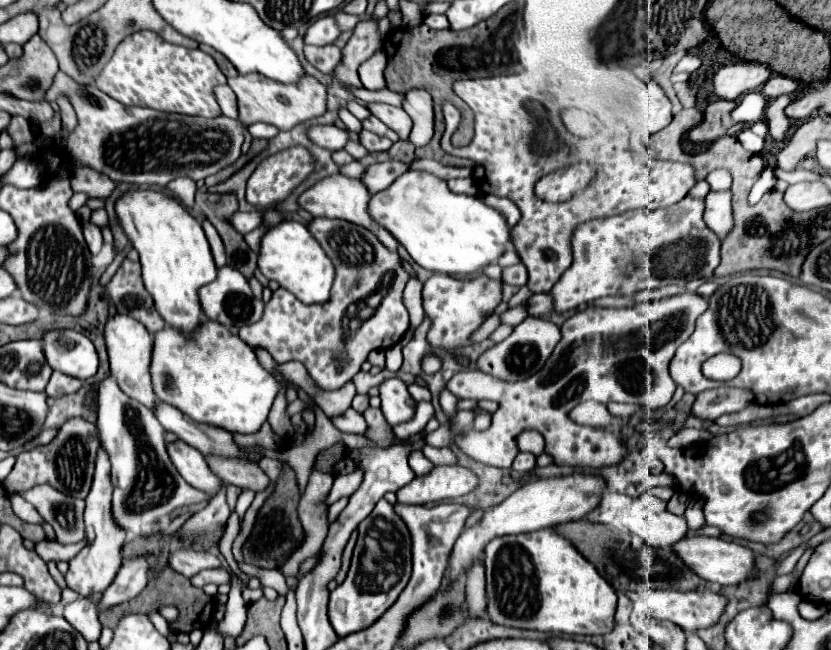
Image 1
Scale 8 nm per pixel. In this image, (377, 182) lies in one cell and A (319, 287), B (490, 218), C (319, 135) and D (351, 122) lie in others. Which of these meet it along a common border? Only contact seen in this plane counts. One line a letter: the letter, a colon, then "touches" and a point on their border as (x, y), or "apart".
A: apart
B: touches (389, 184)
C: apart
D: apart

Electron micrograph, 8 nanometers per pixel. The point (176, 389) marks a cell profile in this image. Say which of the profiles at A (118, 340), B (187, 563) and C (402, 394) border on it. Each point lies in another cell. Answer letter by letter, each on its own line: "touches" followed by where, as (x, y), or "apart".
A: touches (149, 369)
B: apart
C: apart

